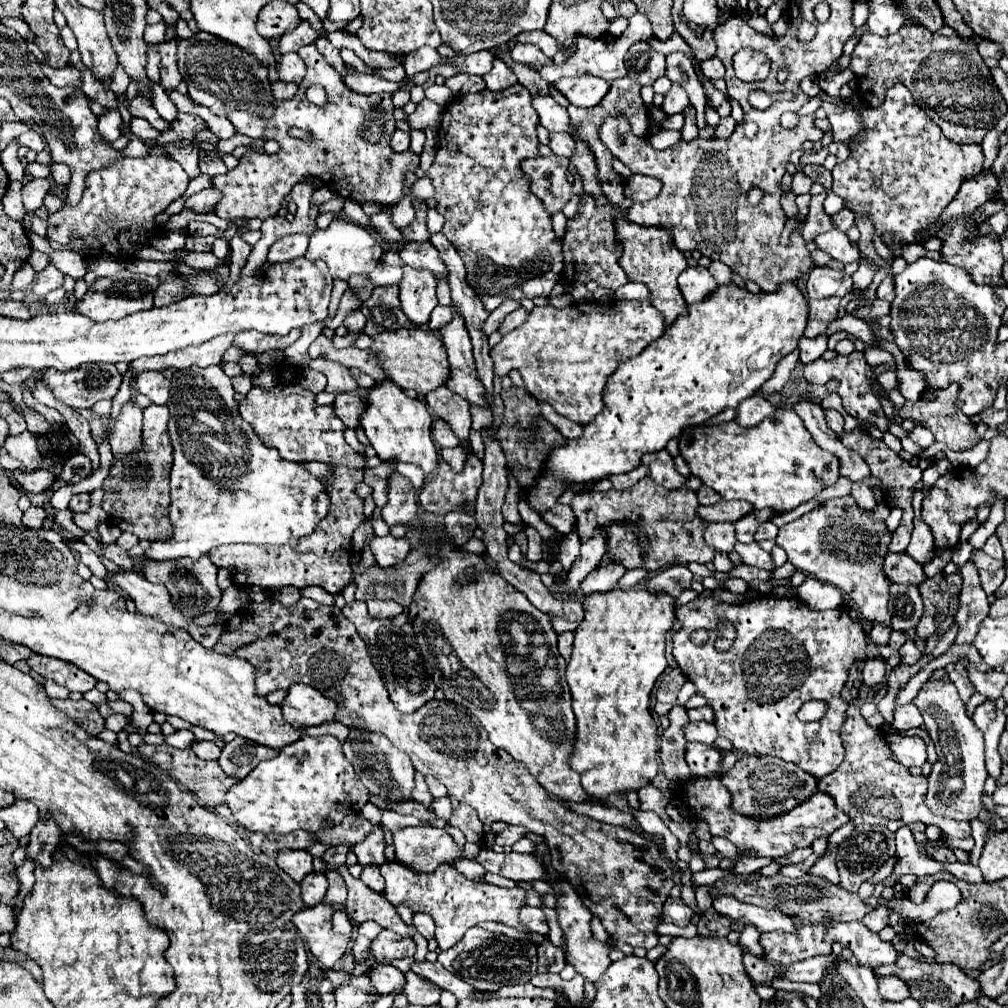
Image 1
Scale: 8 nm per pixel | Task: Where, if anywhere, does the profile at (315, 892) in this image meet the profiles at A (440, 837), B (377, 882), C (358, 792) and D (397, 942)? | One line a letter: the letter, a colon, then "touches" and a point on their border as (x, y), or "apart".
A: apart
B: apart
C: apart
D: apart

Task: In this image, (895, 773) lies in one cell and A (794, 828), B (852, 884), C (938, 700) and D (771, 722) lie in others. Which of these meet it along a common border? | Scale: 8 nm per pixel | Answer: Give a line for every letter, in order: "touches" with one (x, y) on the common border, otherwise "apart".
A: touches (835, 802)
B: touches (877, 824)
C: touches (932, 811)
D: touches (841, 743)

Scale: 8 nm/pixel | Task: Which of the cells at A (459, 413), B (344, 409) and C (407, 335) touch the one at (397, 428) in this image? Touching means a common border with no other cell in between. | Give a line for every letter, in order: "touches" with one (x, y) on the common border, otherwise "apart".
A: touches (427, 407)
B: touches (363, 408)
C: touches (396, 383)

